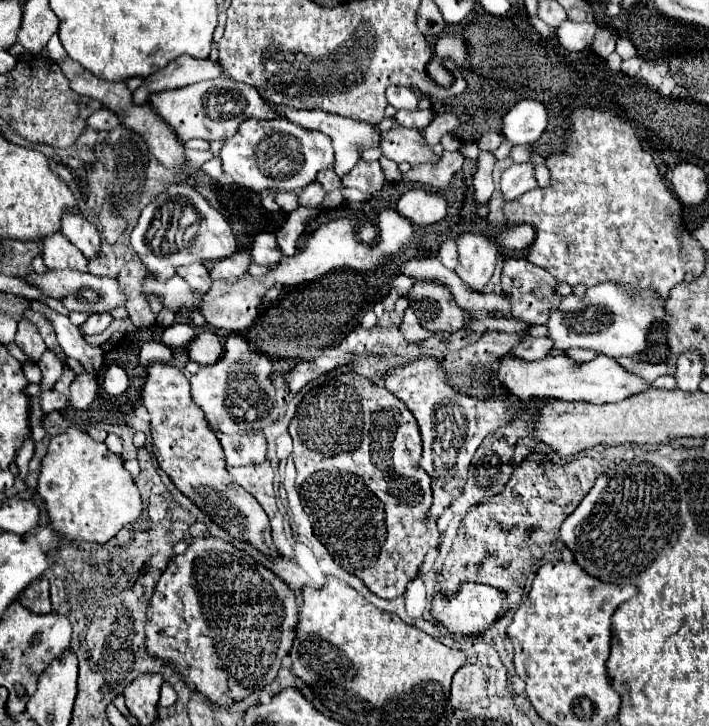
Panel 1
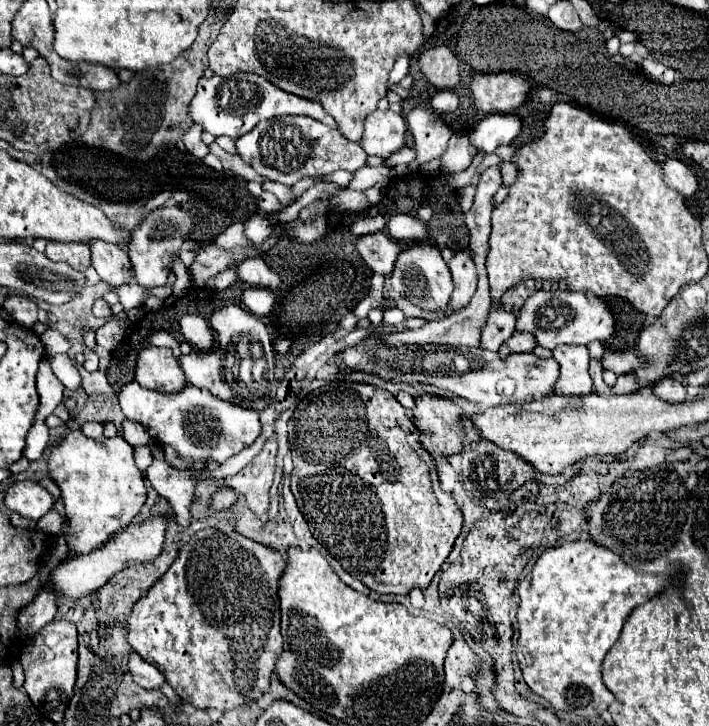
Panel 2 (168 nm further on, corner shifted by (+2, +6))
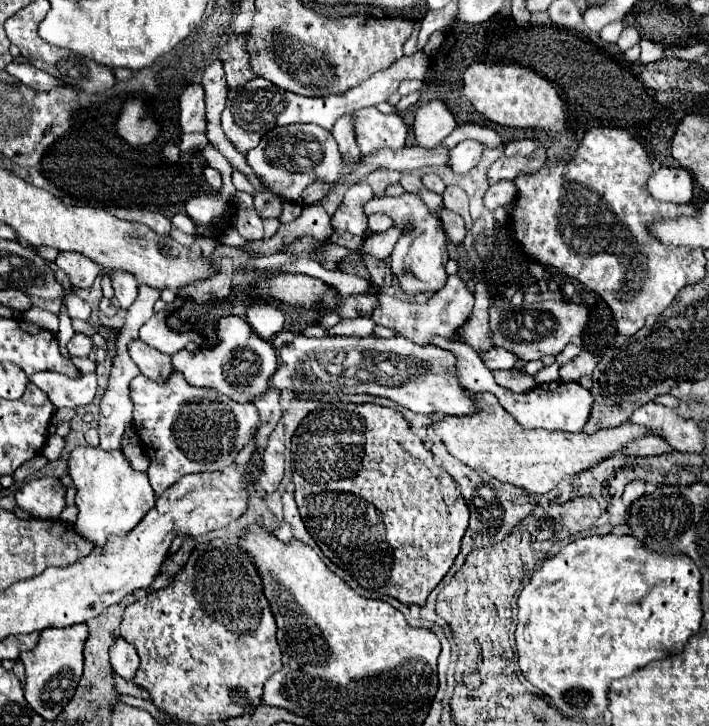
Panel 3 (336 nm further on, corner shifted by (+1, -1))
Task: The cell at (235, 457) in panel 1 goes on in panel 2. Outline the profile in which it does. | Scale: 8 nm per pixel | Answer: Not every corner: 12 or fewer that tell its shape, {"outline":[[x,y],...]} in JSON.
{"outline":[[136,381],[118,399],[186,459],[224,463],[262,433],[256,411],[190,385]]}

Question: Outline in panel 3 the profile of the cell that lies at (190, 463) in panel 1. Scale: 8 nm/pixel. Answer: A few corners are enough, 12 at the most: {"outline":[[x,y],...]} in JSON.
{"outline":[[139,338],[129,356],[141,374],[163,380],[173,370],[171,358]]}

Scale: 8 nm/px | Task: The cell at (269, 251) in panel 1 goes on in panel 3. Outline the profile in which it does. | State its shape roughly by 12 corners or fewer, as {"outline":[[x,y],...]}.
{"outline":[[253,208],[235,214],[235,228],[247,240],[263,238],[263,222]]}

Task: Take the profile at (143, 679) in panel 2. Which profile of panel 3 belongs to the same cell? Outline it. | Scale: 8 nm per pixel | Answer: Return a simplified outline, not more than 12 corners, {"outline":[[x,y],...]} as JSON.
{"outline":[[119,636],[109,650],[111,666],[119,676],[131,680],[139,656]]}

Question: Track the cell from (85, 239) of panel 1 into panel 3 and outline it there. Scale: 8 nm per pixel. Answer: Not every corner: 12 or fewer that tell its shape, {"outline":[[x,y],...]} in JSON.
{"outline":[[109,272],[115,298],[129,308],[137,298],[137,282],[125,272]]}

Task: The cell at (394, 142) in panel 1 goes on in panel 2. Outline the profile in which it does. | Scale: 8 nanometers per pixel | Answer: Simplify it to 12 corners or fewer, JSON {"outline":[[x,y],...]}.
{"outline":[[394,111],[370,113],[362,149],[388,159],[406,145],[406,123]]}

